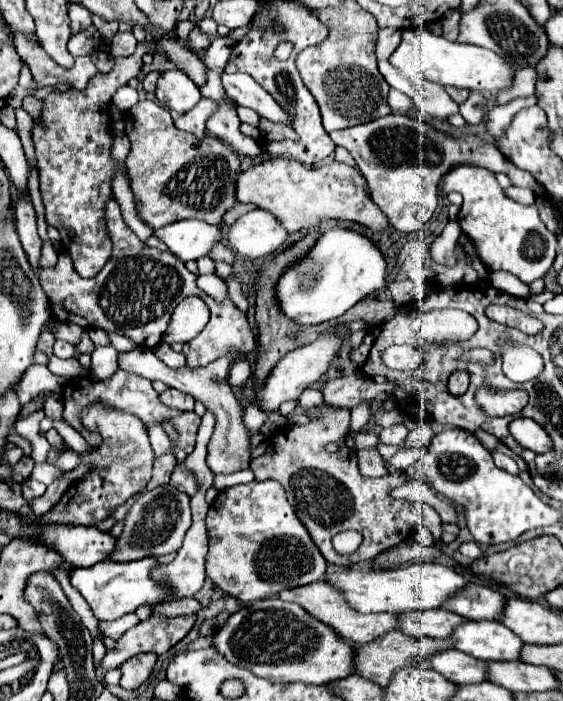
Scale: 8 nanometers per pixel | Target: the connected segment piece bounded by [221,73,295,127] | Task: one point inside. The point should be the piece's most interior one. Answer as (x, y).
(241, 87)

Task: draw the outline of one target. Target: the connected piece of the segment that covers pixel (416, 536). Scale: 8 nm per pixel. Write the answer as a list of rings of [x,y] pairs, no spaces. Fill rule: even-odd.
[[[421,527],[421,529],[413,529],[412,539],[419,541],[419,544],[425,545],[425,547],[429,547],[429,545],[434,544],[433,535],[429,529],[425,529],[425,527]]]

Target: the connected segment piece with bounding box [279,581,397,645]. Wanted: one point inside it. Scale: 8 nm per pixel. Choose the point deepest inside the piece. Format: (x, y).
(321, 601)

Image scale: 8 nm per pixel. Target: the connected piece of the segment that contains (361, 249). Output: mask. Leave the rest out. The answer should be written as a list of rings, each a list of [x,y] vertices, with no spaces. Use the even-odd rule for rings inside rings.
[[[333,227],[325,231],[307,259],[291,265],[277,283],[277,299],[281,311],[301,325],[325,323],[341,317],[357,301],[385,285],[385,257],[381,249],[349,227]]]

